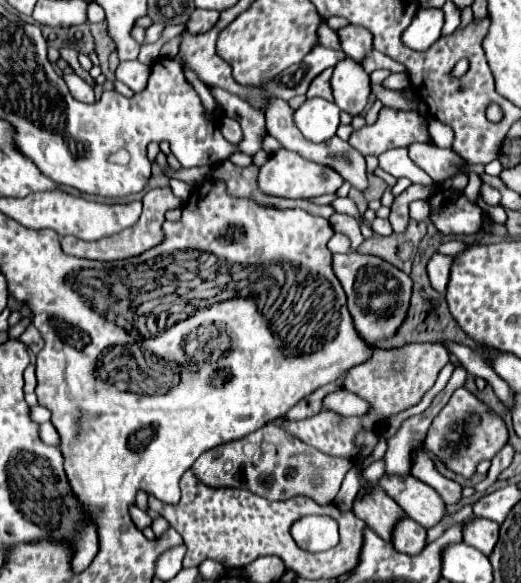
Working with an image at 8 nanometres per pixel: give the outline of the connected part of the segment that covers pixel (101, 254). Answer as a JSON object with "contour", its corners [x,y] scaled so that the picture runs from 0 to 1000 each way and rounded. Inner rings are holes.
{"contour":[[[328,322],[286,326],[278,333],[278,343],[274,343],[274,367],[271,367],[267,381],[255,384],[251,391],[240,391],[236,398],[225,398],[217,405],[205,405],[205,408],[194,408],[182,415],[163,415],[163,412],[152,412],[144,405],[125,405],[125,408],[117,408],[117,425],[121,425],[121,432],[129,432],[136,439],[175,443],[175,446],[194,446],[194,449],[217,449],[217,446],[240,446],[240,443],[271,439],[274,432],[298,425],[301,419],[309,419],[317,412],[317,401],[309,395],[309,388],[317,381],[317,364],[344,357],[347,350],[351,346],[328,329]]]}

